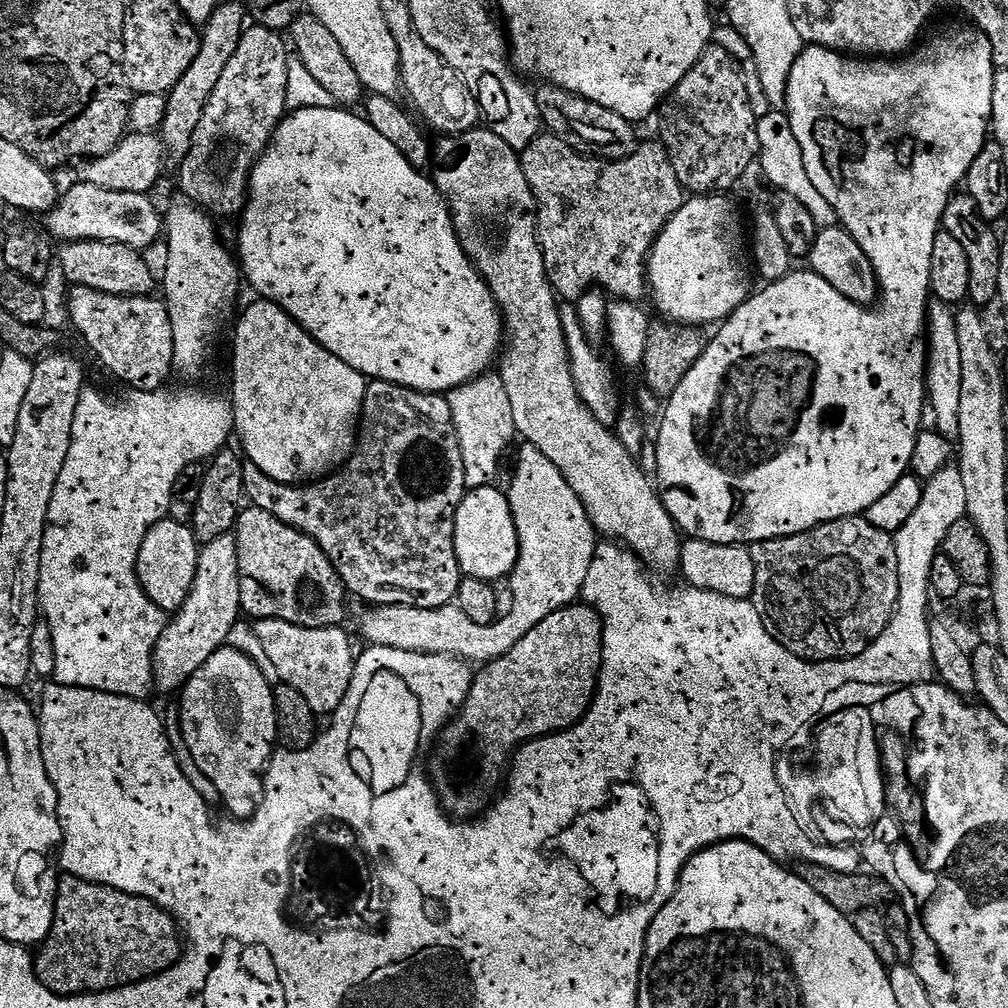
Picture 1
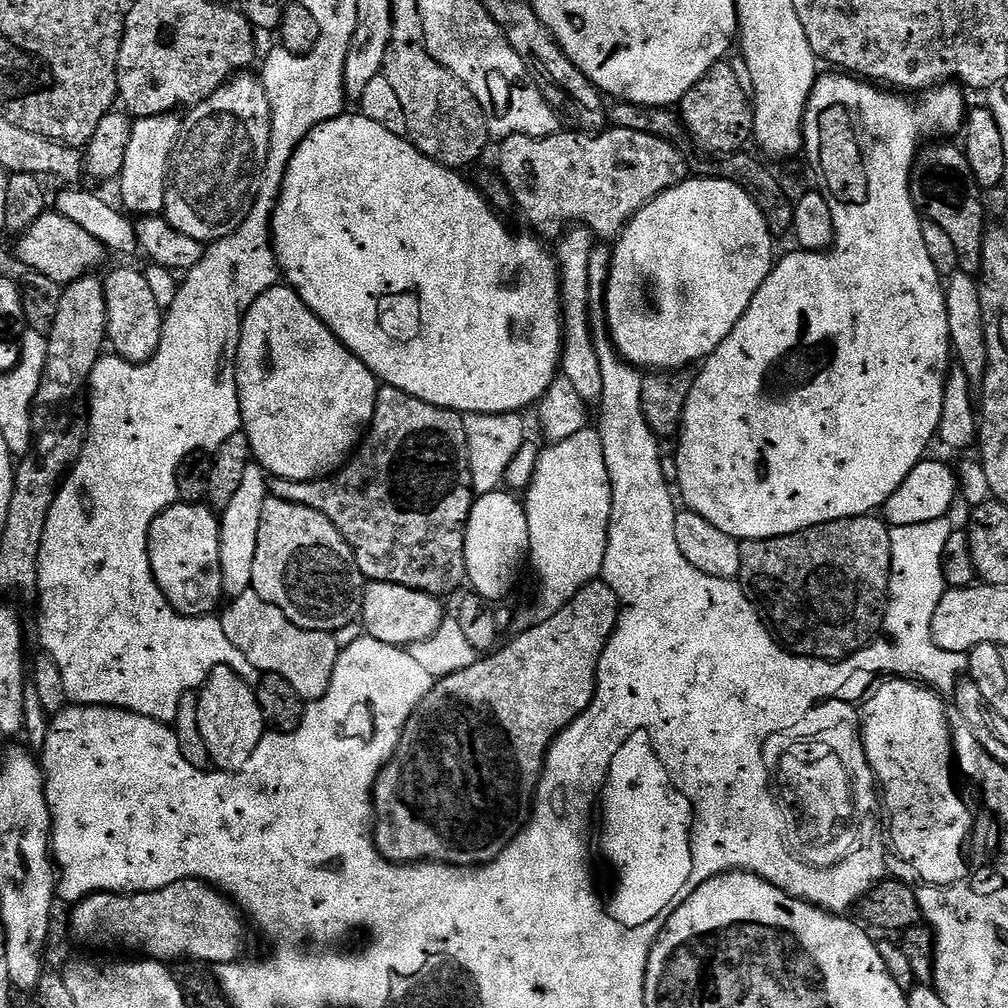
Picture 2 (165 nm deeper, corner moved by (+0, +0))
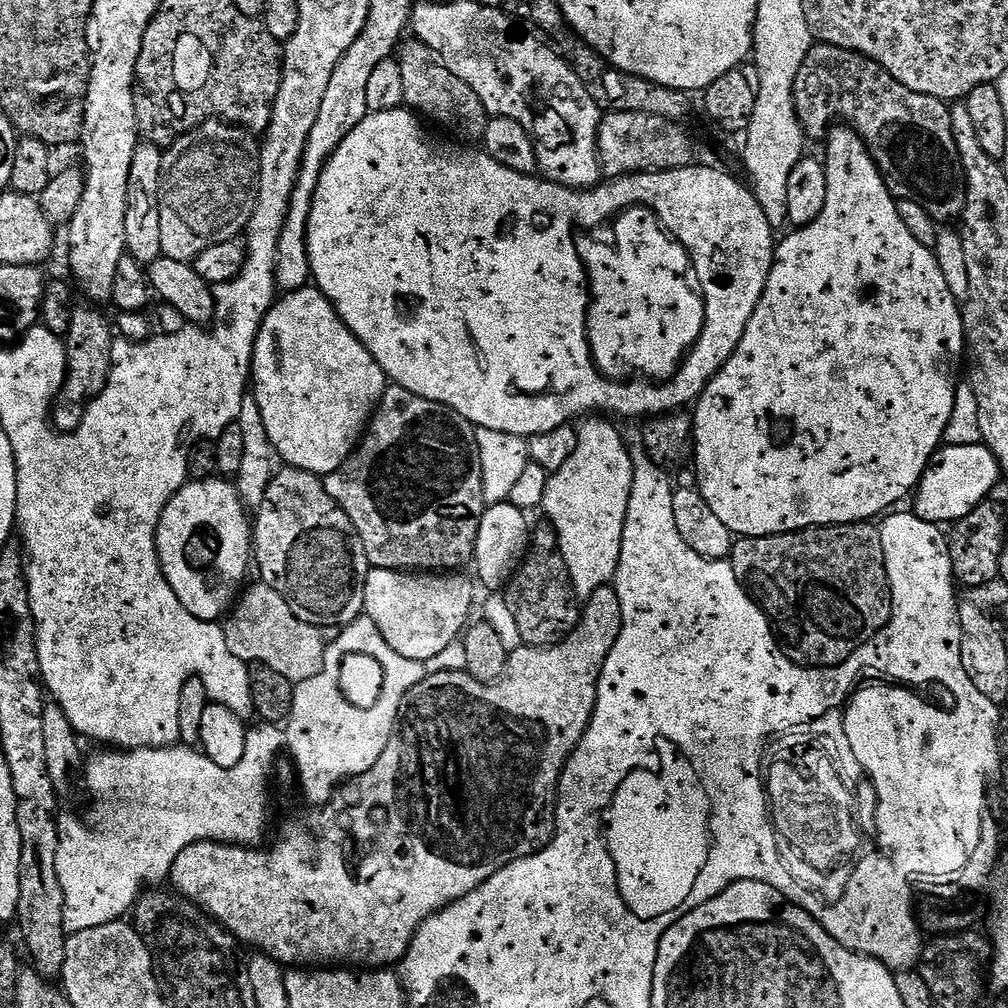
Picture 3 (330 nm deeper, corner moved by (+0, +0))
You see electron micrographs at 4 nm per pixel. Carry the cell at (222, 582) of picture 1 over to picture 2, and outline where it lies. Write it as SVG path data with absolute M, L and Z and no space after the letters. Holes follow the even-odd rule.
M251 462L243 472L242 486L235 492L230 506L220 516L220 545L222 546L222 582L224 596L235 598L251 589L254 578L254 554L258 551L258 534L262 514L270 495L270 477L259 464Z

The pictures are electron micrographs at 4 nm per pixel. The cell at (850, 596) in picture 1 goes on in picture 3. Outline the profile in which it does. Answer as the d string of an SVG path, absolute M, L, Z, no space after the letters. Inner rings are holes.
M875 523L830 524L777 536L741 536L732 545L730 563L749 596L760 605L777 630L784 653L806 670L841 666L860 649L860 640L888 624L892 616L892 587L884 565L884 547Z

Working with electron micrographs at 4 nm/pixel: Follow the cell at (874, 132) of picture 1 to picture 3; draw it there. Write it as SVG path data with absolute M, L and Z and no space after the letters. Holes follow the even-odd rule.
M847 126L833 127L826 137L827 144L828 149L822 153L826 170L826 206L822 214L818 214L818 218L814 218L814 222L810 222L805 228L789 231L789 236L781 244L779 241L775 245L766 290L750 322L746 322L746 334L742 334L738 350L730 354L730 362L726 362L726 366L722 366L722 370L714 374L714 378L694 405L694 484L702 498L706 498L706 506L710 506L714 515L737 537L777 536L803 528L859 524L883 517L899 505L896 504L899 500L904 500L907 496L909 499L913 495L932 456L941 447L950 414L954 414L956 359L959 356L961 359L966 352L961 301L950 294L950 286L946 286L946 278L942 275L942 266L938 266L935 251L922 246L922 242L918 242L918 238L914 238L914 234L906 230L902 218L898 218L898 201L890 194L872 153L860 139L859 132Z

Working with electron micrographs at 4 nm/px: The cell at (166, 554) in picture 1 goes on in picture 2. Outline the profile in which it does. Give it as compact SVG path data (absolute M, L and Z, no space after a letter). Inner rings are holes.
M177 502L158 514L148 531L148 553L154 578L175 612L210 616L221 607L224 583L220 516L207 503Z

